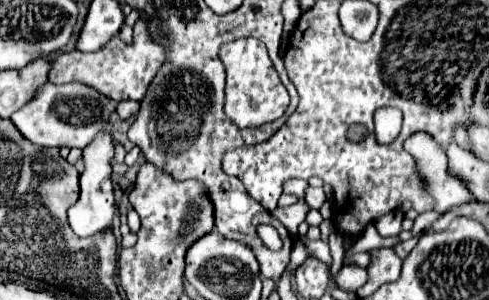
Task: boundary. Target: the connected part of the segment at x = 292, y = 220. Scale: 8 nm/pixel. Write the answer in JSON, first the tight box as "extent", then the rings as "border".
{"extent":[272,199,308,237],"border":[[[300,199],[300,203],[298,205],[292,205],[292,207],[278,207],[278,209],[274,209],[272,213],[274,213],[274,217],[276,219],[280,219],[282,221],[282,225],[290,231],[290,235],[292,237],[296,237],[298,235],[298,225],[304,221],[304,217],[306,217],[306,211],[308,211],[308,205]]]}

